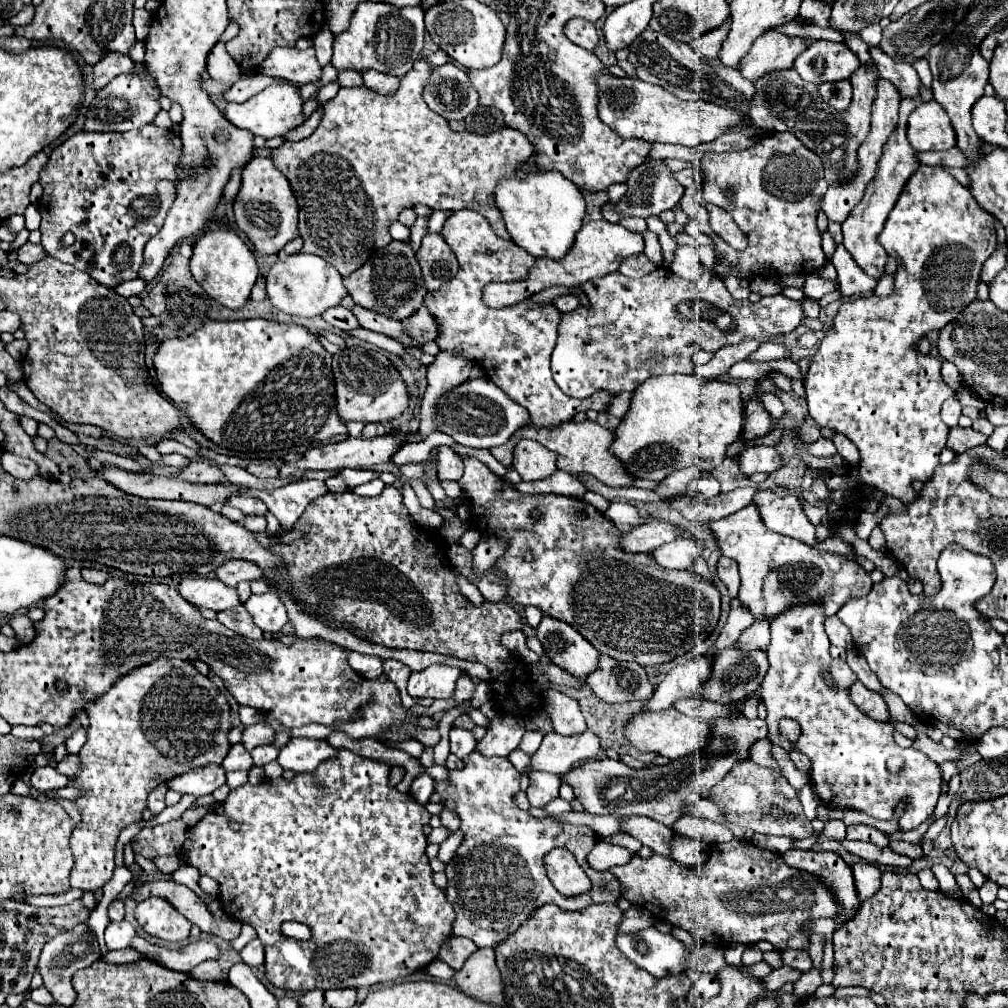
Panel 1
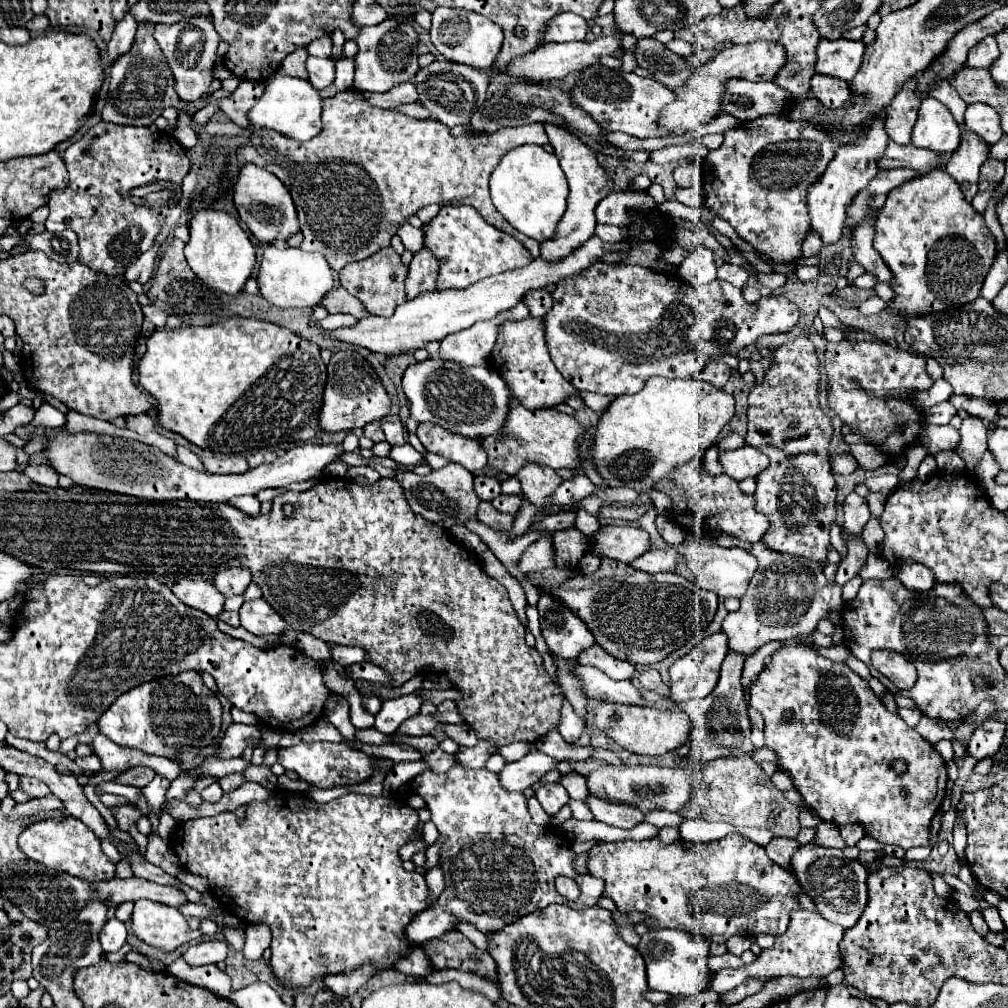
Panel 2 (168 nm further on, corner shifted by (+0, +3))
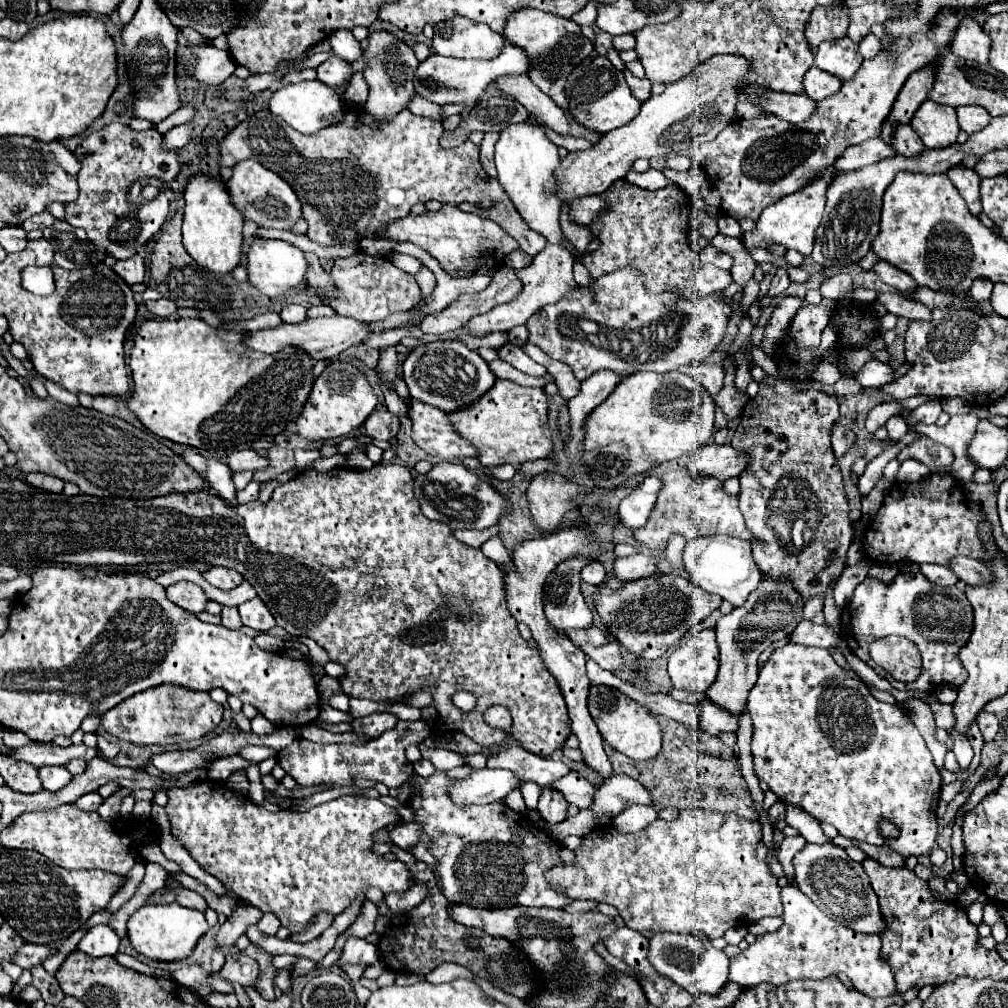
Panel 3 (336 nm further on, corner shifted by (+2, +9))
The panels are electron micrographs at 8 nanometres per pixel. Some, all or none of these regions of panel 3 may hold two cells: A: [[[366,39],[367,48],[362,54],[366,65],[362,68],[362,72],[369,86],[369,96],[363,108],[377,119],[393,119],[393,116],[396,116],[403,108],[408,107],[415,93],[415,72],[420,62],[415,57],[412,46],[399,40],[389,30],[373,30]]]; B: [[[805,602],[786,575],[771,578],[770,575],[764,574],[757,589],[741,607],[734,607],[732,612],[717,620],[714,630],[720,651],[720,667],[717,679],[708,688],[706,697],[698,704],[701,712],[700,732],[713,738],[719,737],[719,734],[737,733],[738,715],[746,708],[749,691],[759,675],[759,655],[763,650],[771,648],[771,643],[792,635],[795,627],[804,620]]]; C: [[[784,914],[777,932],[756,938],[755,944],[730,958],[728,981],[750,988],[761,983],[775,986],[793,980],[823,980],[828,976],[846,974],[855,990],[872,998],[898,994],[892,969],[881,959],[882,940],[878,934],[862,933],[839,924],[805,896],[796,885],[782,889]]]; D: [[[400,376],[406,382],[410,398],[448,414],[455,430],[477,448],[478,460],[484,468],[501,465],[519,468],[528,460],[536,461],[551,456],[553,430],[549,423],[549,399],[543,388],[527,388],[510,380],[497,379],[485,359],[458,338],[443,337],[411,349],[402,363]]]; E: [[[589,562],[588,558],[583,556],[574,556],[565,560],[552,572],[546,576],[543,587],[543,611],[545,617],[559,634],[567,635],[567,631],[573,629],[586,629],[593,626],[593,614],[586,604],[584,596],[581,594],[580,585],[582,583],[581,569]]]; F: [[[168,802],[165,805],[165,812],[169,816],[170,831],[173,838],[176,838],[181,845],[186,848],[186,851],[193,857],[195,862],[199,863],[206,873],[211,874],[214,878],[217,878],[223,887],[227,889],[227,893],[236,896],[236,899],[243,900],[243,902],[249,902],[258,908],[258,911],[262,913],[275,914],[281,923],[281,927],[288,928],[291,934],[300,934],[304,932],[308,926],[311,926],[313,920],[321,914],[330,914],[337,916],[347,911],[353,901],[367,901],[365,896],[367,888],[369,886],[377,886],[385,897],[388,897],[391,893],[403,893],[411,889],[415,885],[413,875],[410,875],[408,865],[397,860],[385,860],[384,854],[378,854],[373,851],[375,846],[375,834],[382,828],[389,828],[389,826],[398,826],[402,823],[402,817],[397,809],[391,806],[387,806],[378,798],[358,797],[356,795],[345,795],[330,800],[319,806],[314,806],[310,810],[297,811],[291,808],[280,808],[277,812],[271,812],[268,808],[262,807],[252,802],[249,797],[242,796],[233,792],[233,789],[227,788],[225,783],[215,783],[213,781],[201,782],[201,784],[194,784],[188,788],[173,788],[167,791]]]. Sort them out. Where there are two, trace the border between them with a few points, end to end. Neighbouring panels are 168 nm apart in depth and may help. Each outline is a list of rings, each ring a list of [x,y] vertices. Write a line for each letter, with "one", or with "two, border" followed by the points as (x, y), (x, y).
A: one
B: two, border (705, 697), (733, 711), (737, 715)
C: one
D: two, border (497, 379), (490, 389), (474, 403), (471, 403), (462, 410), (453, 411), (448, 415)
E: one
F: one

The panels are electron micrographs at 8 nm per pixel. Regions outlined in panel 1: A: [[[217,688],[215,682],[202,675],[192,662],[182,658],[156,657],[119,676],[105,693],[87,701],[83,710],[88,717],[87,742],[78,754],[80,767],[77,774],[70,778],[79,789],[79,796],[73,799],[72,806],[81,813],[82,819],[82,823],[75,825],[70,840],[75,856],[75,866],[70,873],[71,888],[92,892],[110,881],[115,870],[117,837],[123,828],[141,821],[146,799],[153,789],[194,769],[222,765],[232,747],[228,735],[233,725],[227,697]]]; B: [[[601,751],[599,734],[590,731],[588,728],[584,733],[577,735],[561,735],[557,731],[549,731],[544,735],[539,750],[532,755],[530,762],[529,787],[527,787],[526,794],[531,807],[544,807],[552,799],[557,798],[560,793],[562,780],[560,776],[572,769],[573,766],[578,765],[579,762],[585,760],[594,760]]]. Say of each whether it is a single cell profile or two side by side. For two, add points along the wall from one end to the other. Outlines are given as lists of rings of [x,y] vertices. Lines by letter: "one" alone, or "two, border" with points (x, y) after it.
A: one
B: two, border (530, 770), (538, 769), (559, 776)

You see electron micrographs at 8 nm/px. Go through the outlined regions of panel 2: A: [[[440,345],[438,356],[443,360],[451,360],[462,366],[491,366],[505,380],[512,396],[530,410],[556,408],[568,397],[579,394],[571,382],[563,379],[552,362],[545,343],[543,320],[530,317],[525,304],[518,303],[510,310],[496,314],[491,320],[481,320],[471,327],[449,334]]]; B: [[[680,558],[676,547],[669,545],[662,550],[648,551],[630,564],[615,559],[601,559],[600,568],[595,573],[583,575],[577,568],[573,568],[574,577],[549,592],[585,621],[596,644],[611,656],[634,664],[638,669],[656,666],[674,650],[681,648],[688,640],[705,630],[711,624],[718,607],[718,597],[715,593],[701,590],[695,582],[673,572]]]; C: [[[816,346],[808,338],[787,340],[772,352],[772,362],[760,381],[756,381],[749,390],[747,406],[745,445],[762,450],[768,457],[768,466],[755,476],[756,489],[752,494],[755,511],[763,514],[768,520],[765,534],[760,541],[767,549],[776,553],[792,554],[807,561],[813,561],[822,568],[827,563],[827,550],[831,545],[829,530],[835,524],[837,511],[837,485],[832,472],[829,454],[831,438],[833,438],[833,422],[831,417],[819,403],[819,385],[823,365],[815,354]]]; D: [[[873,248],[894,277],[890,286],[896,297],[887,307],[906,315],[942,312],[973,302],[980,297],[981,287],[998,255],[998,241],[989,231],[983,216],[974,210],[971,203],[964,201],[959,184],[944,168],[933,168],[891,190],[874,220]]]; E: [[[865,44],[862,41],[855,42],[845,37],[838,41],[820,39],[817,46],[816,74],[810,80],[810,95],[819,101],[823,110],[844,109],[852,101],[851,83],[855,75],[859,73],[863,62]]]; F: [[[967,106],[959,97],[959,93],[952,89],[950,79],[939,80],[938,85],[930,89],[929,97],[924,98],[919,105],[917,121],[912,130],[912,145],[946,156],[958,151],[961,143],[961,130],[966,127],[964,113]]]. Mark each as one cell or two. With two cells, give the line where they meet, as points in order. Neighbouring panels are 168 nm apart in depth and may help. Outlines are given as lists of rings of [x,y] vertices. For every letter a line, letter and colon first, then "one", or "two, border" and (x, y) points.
A: two, border (530, 317), (519, 321), (508, 320), (500, 326), (496, 341), (486, 363)
B: two, border (629, 564), (636, 569), (649, 573), (672, 572)
C: one
D: one
E: two, border (816, 73), (839, 77), (850, 84)
F: two, border (929, 95), (938, 99), (950, 111), (956, 124), (961, 129)

